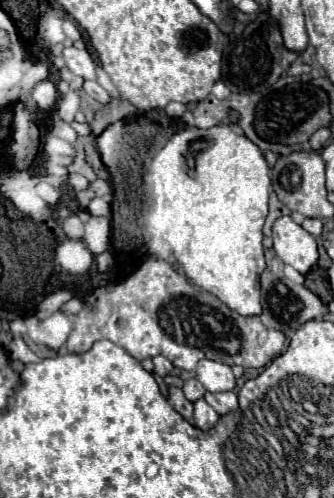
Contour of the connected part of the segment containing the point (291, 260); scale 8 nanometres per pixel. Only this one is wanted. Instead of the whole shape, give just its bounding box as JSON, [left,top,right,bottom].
[272,216,318,274]

